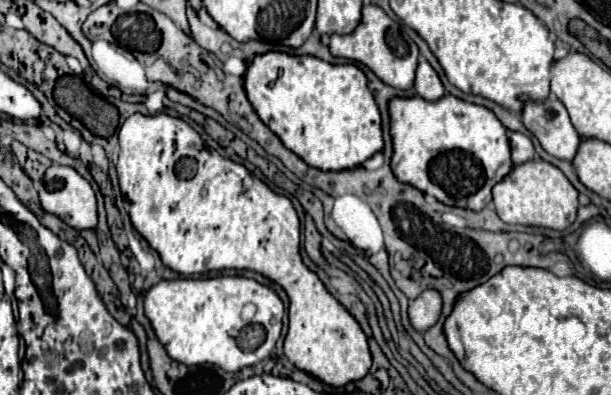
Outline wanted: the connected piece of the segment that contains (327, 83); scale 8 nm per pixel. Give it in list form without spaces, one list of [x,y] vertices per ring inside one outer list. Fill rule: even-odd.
[[[266,52],[266,54],[254,56],[252,62],[248,64],[246,74],[244,74],[244,88],[246,88],[246,96],[248,96],[254,112],[260,116],[260,120],[282,140],[282,144],[286,144],[288,150],[292,150],[294,154],[298,154],[312,168],[318,168],[318,170],[356,168],[356,166],[362,166],[362,162],[366,158],[370,158],[374,152],[382,150],[382,146],[384,146],[382,128],[380,128],[380,116],[378,116],[378,106],[374,102],[372,92],[368,90],[368,80],[366,80],[364,72],[358,66],[354,66],[354,64],[330,64],[330,62],[324,62],[324,60],[314,58],[314,56],[292,56],[292,54],[286,54],[286,52]]]

